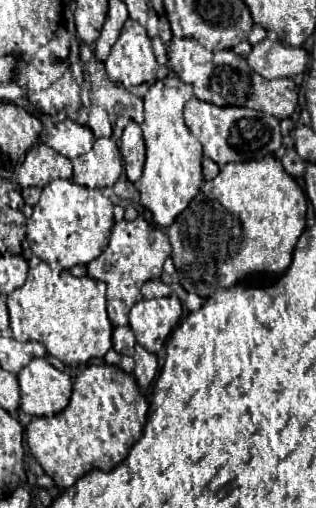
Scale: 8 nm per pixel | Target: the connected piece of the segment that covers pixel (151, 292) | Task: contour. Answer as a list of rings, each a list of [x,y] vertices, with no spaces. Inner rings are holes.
[[[150,280],[142,286],[142,298],[164,298],[170,296],[170,288],[160,280]]]

